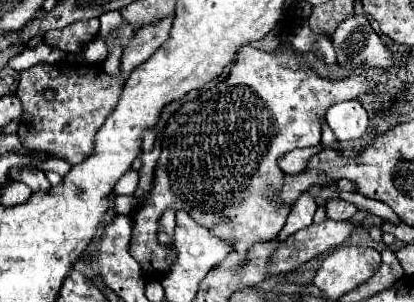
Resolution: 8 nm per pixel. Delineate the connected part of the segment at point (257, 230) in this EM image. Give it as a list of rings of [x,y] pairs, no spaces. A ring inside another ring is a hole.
[[[248,44],[240,46],[236,50],[228,78],[218,86],[204,90],[196,100],[182,104],[178,108],[178,114],[172,114],[164,126],[162,154],[154,170],[154,184],[148,196],[136,206],[132,242],[128,248],[136,262],[142,266],[144,280],[160,282],[176,260],[174,244],[158,240],[158,220],[164,210],[186,210],[214,236],[230,244],[234,242],[234,250],[240,252],[240,256],[246,256],[248,248],[256,242],[274,240],[284,228],[284,220],[290,212],[290,206],[280,200],[280,188],[286,174],[280,170],[278,160],[290,150],[320,144],[322,124],[326,124],[326,110],[342,100],[356,100],[364,92],[364,76],[350,74],[342,80],[322,78],[302,60],[300,52],[292,46],[278,46],[272,52],[256,50]],[[268,188],[274,188],[272,196],[268,196]]]

